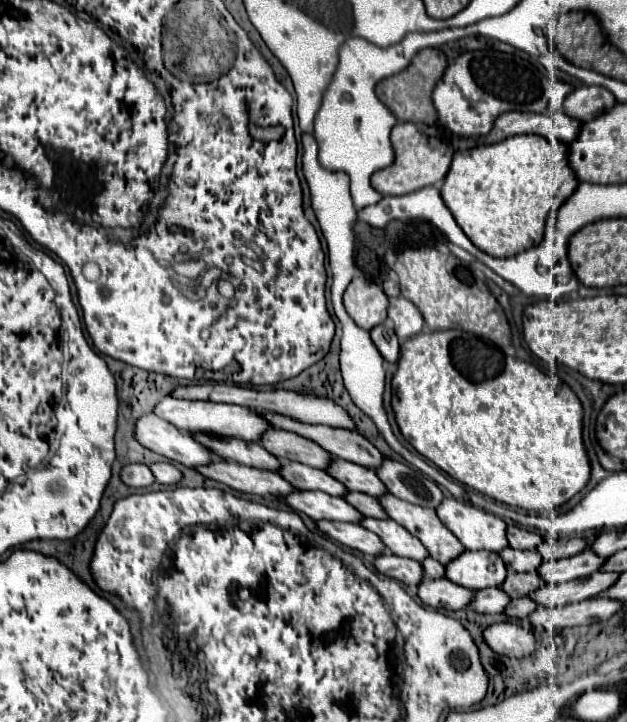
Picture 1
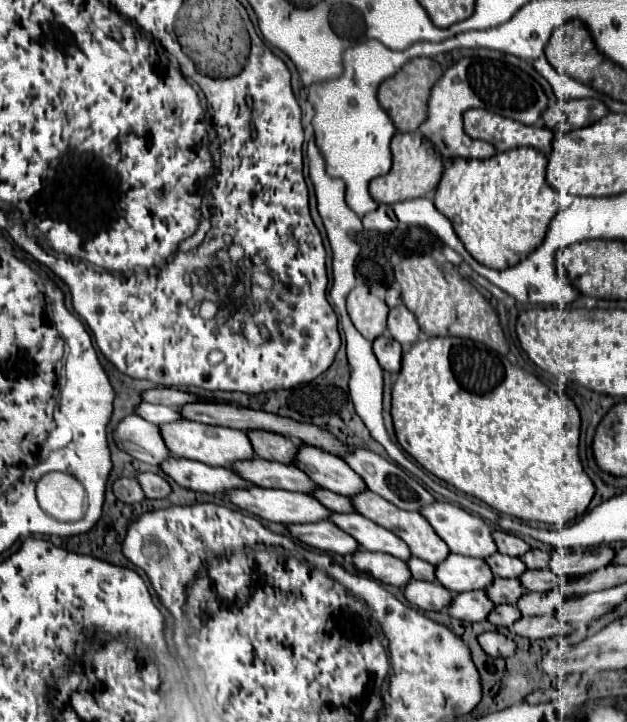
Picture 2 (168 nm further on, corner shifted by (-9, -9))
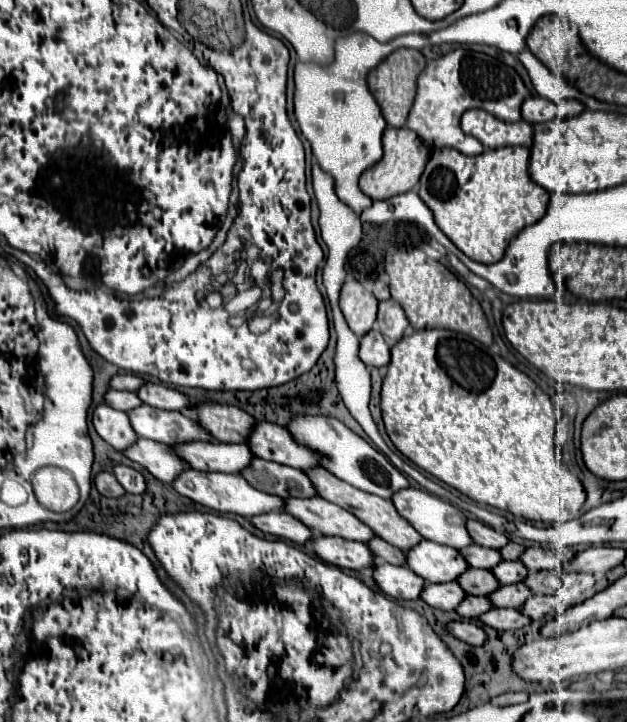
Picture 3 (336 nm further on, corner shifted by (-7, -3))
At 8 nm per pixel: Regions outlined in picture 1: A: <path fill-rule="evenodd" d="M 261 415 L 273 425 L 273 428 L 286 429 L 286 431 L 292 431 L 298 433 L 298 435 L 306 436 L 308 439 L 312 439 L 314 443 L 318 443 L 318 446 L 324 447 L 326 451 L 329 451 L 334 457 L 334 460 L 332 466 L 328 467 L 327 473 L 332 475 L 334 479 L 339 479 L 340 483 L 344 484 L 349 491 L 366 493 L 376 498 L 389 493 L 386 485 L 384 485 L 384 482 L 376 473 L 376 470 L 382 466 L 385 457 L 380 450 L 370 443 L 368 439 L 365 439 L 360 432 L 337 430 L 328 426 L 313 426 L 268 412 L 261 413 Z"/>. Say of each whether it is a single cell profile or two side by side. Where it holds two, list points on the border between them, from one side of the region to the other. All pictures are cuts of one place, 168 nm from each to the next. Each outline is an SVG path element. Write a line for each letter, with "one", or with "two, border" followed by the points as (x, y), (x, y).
A: two, border (334, 457), (343, 458), (375, 470)

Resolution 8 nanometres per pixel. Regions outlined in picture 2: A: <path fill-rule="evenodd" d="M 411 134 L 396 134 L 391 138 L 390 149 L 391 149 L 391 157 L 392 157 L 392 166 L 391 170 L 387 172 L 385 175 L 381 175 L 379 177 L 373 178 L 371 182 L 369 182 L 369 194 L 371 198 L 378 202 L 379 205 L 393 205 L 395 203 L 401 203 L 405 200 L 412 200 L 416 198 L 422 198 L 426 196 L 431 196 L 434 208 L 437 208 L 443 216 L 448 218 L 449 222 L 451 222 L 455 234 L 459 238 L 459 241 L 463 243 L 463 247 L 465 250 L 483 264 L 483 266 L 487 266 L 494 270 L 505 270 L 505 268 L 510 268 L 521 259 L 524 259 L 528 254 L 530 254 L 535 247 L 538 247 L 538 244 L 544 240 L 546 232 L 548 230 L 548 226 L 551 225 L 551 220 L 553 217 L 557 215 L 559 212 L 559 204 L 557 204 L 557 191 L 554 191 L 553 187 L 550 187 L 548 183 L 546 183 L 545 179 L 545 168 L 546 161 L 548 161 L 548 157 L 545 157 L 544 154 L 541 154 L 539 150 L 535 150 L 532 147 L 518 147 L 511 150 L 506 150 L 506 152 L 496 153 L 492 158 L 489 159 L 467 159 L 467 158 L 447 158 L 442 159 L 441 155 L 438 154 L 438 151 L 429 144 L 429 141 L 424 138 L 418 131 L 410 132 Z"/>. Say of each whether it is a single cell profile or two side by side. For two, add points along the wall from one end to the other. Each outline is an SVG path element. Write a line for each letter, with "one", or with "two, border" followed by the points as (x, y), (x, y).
A: two, border (443, 159), (442, 172), (431, 195)

